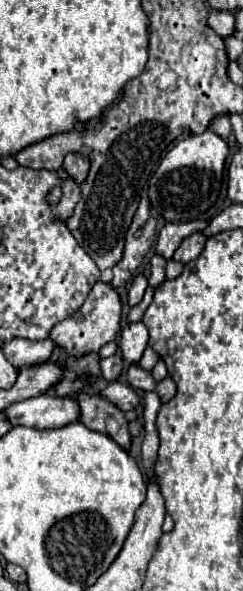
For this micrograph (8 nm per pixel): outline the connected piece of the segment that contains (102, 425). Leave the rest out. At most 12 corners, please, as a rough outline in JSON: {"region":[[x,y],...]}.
{"region":[[77,395],[81,423],[131,447],[127,419],[101,395]]}

